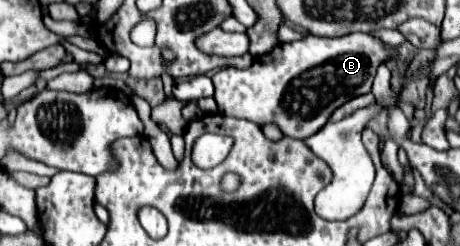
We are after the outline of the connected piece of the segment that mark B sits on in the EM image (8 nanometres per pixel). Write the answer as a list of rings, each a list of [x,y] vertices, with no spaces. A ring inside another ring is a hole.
[[[348,34],[340,38],[320,38],[320,36],[306,36],[296,42],[278,44],[272,52],[260,56],[262,60],[256,60],[250,68],[238,70],[238,68],[222,68],[212,76],[216,94],[214,100],[218,104],[218,112],[228,116],[238,116],[244,120],[252,120],[256,124],[274,122],[280,126],[282,134],[304,140],[310,134],[316,134],[320,130],[330,114],[342,106],[344,102],[362,96],[372,90],[372,80],[376,76],[376,70],[380,64],[386,64],[388,60],[398,60],[400,54],[386,46],[380,38],[372,34]]]

